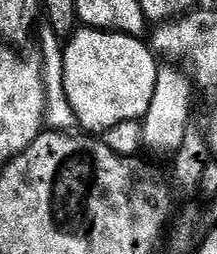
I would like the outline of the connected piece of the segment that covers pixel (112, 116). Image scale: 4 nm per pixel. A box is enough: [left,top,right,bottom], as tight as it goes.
[64,29,158,133]

